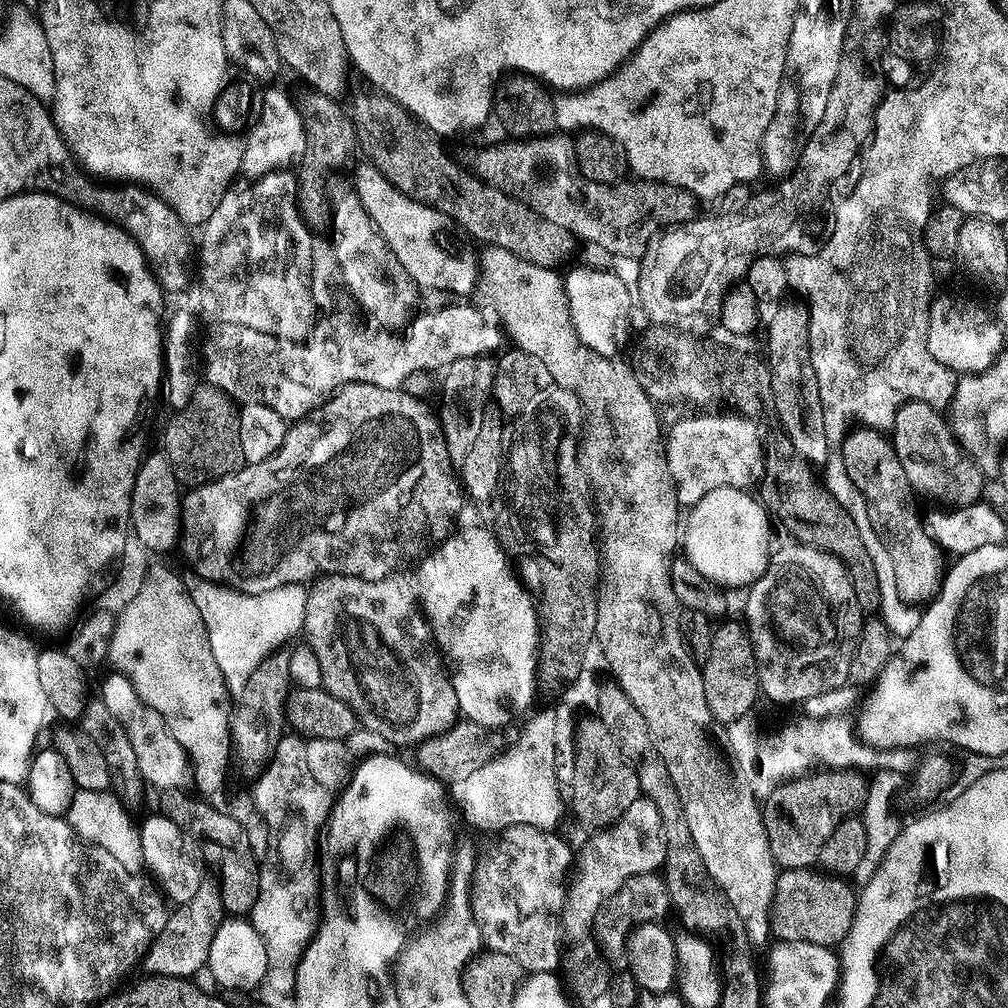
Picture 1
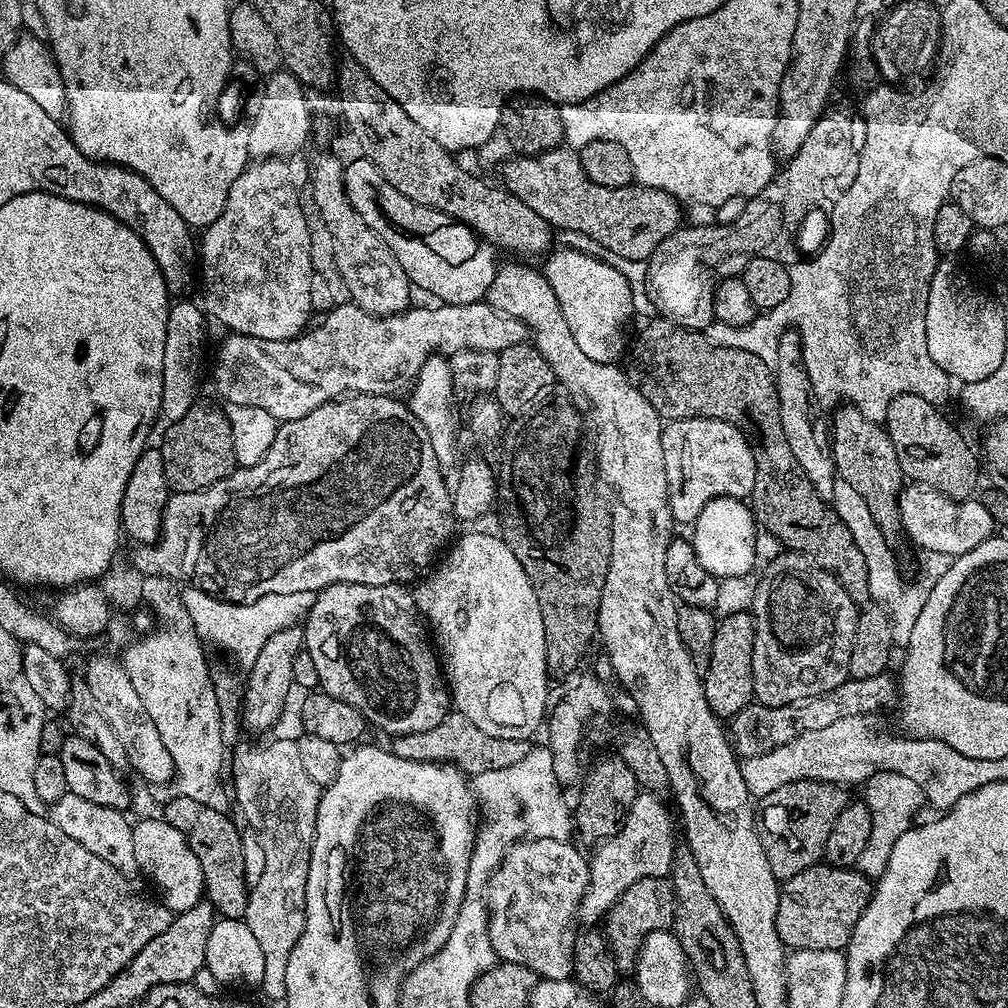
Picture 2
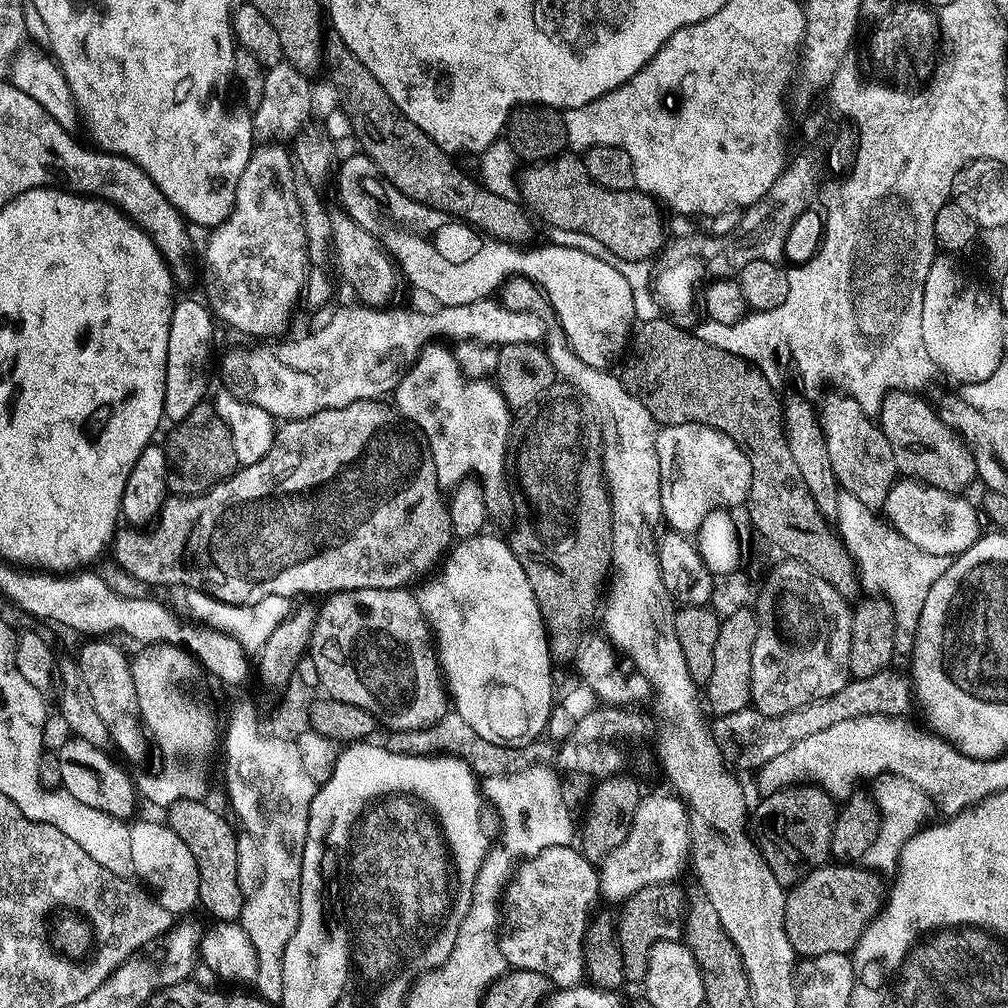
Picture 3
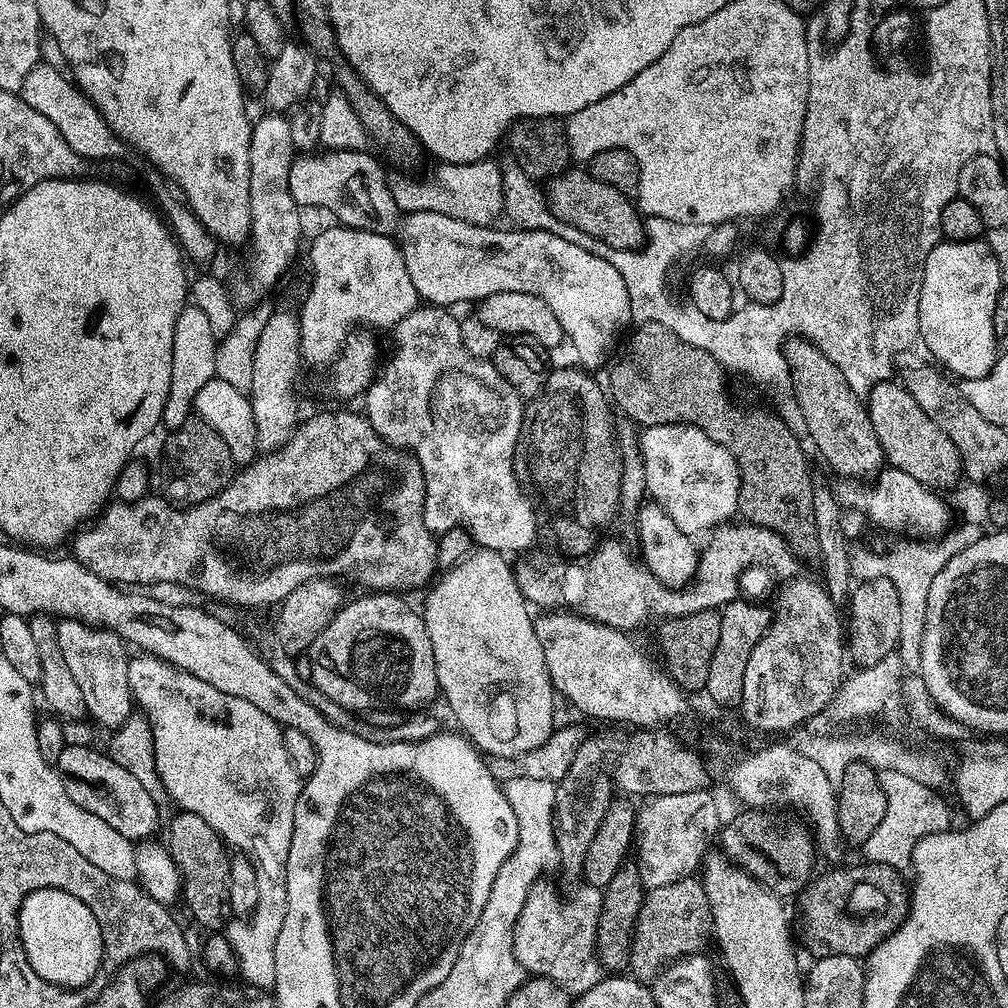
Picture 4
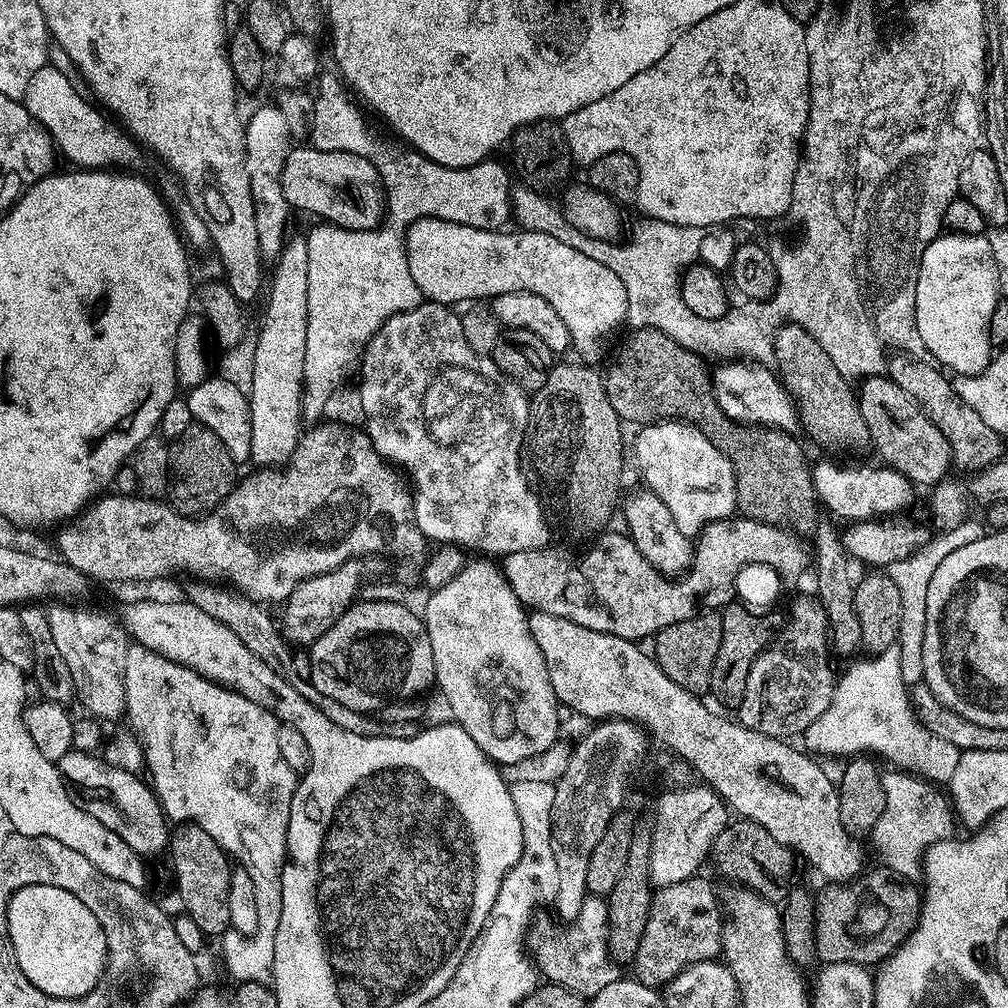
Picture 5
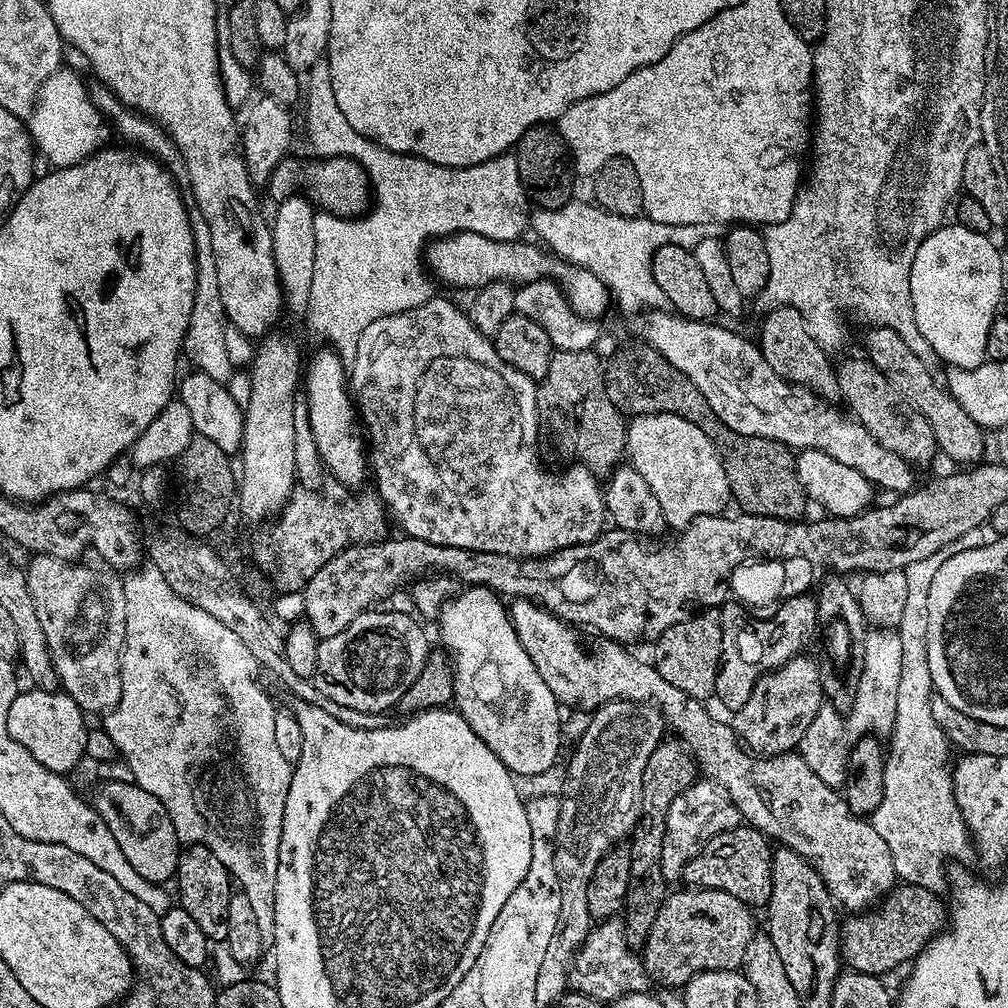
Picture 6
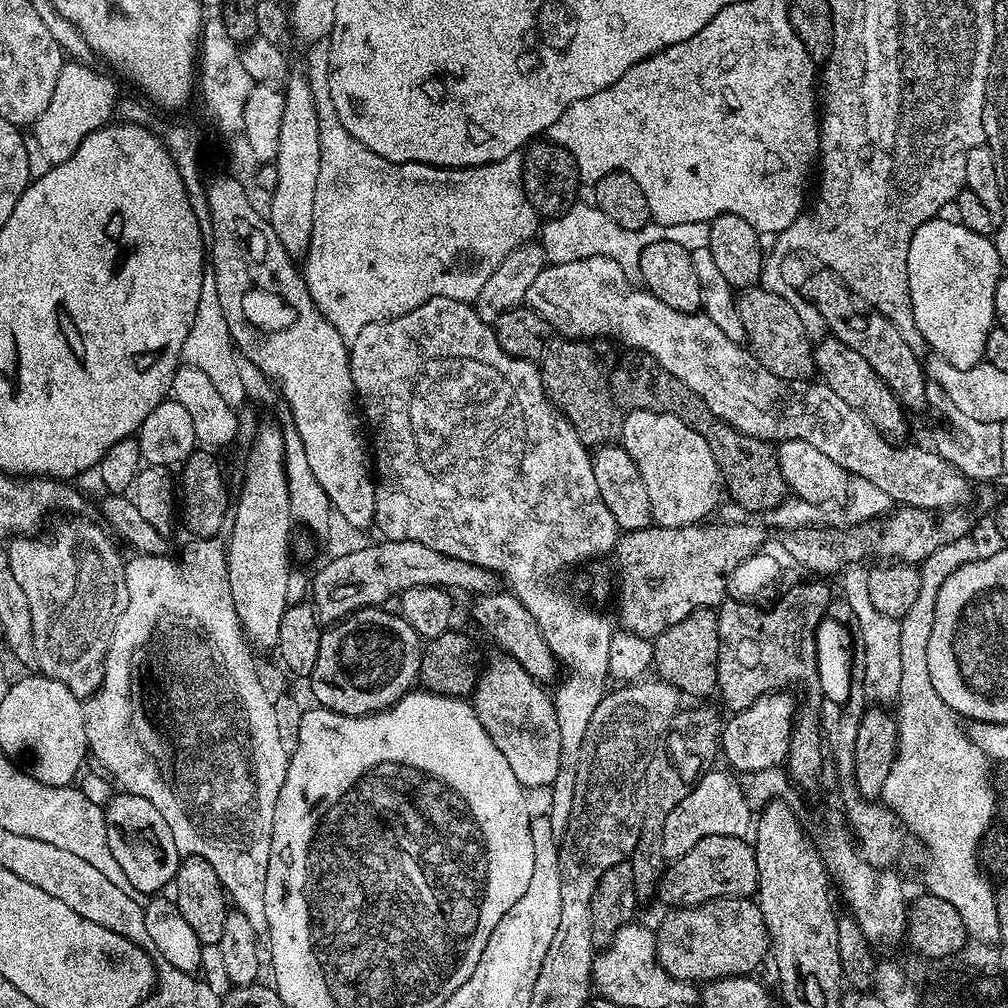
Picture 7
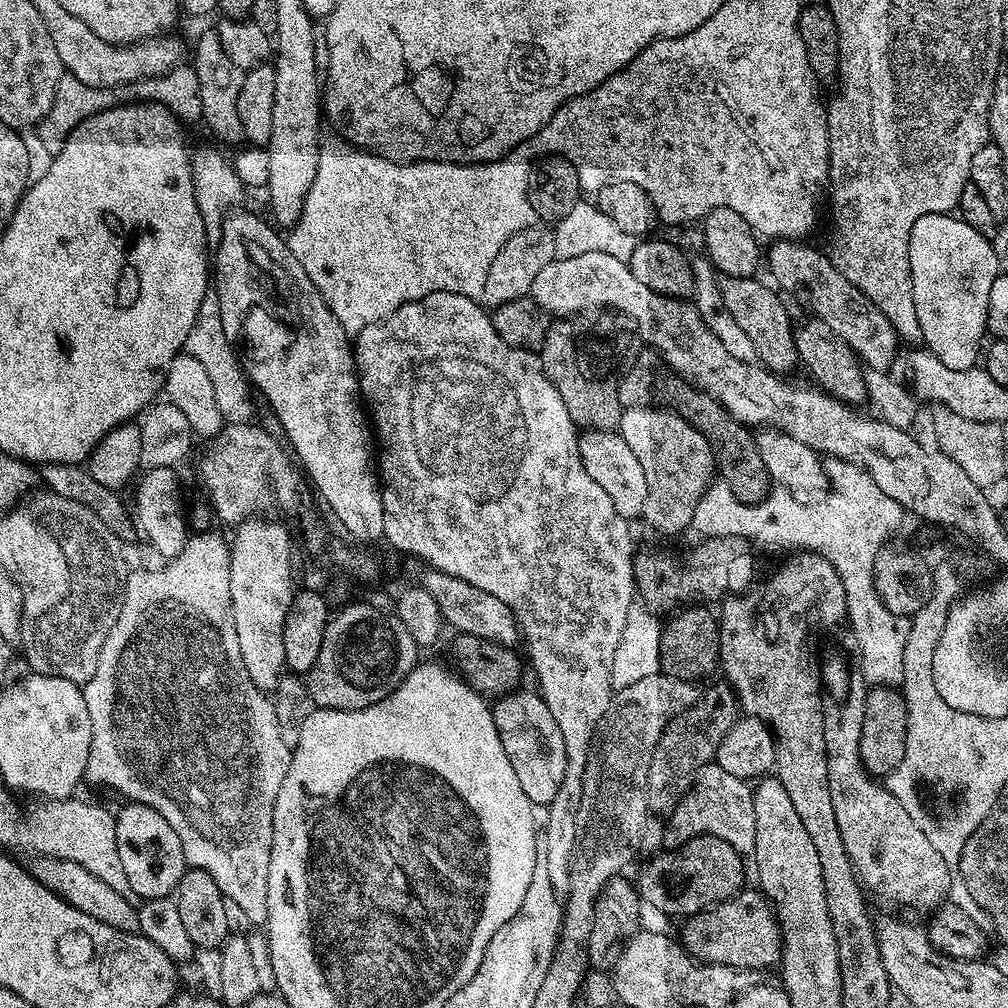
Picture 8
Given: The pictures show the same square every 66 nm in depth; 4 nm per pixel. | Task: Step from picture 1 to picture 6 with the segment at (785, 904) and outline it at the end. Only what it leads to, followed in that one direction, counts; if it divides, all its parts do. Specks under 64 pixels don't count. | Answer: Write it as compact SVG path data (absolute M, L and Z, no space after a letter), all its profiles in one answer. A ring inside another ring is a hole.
M901 883L878 906L849 915L840 927L840 959L851 971L883 977L884 972L915 961L946 924L946 904L935 892L922 886Z

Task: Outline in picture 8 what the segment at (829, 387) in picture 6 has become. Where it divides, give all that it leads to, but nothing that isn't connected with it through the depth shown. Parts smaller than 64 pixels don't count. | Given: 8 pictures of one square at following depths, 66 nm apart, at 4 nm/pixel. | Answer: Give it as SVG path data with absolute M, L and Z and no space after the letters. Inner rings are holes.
M720 276L719 282L722 302L726 306L726 310L730 310L734 322L738 322L738 326L742 326L746 338L750 338L750 342L754 342L757 361L769 372L777 374L788 374L784 372L790 371L794 366L797 367L794 323L792 324L791 318L788 317L783 302L779 300L781 297L771 287L768 289L760 278Z

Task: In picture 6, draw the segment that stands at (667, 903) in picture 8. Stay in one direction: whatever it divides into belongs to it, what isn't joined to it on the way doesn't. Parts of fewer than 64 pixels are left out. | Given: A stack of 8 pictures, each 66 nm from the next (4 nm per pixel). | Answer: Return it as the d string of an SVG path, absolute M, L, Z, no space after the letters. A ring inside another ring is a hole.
M751 826L731 828L703 844L695 858L685 866L682 873L683 883L734 894L734 898L749 906L767 905L772 893L773 851L769 837L758 829Z

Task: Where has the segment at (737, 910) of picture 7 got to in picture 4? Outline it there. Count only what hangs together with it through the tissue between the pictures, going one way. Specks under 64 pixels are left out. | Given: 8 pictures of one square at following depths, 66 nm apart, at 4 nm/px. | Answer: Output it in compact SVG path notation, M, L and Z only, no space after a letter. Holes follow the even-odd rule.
M695 875L674 882L668 889L657 888L645 899L636 919L628 972L639 984L651 985L664 971L667 960L683 960L686 956L703 953L713 936L712 907L703 883ZM667 896L668 904L664 901Z

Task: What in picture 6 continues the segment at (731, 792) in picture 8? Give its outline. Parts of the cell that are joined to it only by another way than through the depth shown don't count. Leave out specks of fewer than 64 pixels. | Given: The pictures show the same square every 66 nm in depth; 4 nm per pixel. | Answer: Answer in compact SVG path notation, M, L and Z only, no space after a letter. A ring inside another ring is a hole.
M697 779L695 784L682 790L682 794L678 794L674 798L674 802L670 802L670 810L666 814L666 838L662 838L662 874L665 880L675 881L675 876L677 879L683 873L685 866L695 858L707 840L731 828L739 828L741 824L742 817L740 811L734 806L734 802L711 780Z

